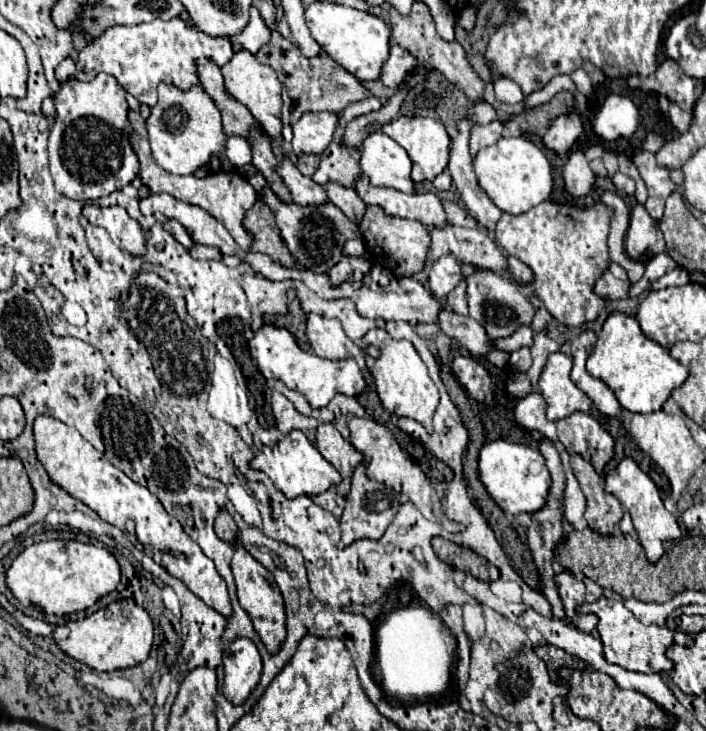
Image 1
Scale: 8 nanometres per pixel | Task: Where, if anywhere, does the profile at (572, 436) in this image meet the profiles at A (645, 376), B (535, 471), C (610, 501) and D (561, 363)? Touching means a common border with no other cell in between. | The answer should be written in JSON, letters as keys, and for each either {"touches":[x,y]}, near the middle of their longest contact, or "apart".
{"A":"apart","B":"apart","C":{"touches":[587,460]},"D":{"touches":[573,413]}}

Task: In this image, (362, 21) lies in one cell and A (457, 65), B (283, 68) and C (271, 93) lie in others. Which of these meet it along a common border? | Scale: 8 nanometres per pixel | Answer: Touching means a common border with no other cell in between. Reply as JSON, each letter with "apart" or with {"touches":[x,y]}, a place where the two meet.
{"A":{"touches":[389,30]},"B":{"touches":[342,66]},"C":"apart"}

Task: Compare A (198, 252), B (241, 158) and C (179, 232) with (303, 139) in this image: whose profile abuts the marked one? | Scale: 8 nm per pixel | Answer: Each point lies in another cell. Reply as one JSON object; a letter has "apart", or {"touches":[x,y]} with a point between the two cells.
{"A":"apart","B":"apart","C":"apart"}

